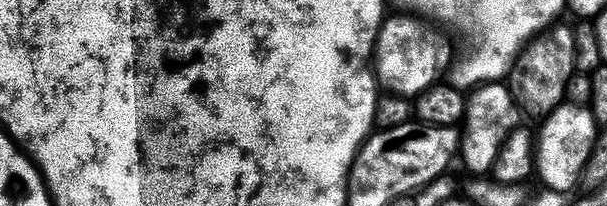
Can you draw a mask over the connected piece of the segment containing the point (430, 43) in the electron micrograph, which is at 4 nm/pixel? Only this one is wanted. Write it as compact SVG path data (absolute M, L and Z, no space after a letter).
M389 17L381 24L381 32L377 38L377 50L375 52L375 74L378 84L390 96L416 97L422 95L428 87L434 86L438 82L437 74L441 71L441 51L437 48L436 41L429 39L428 33L420 27L420 25L422 26L420 22L411 17L397 18L401 19Z

